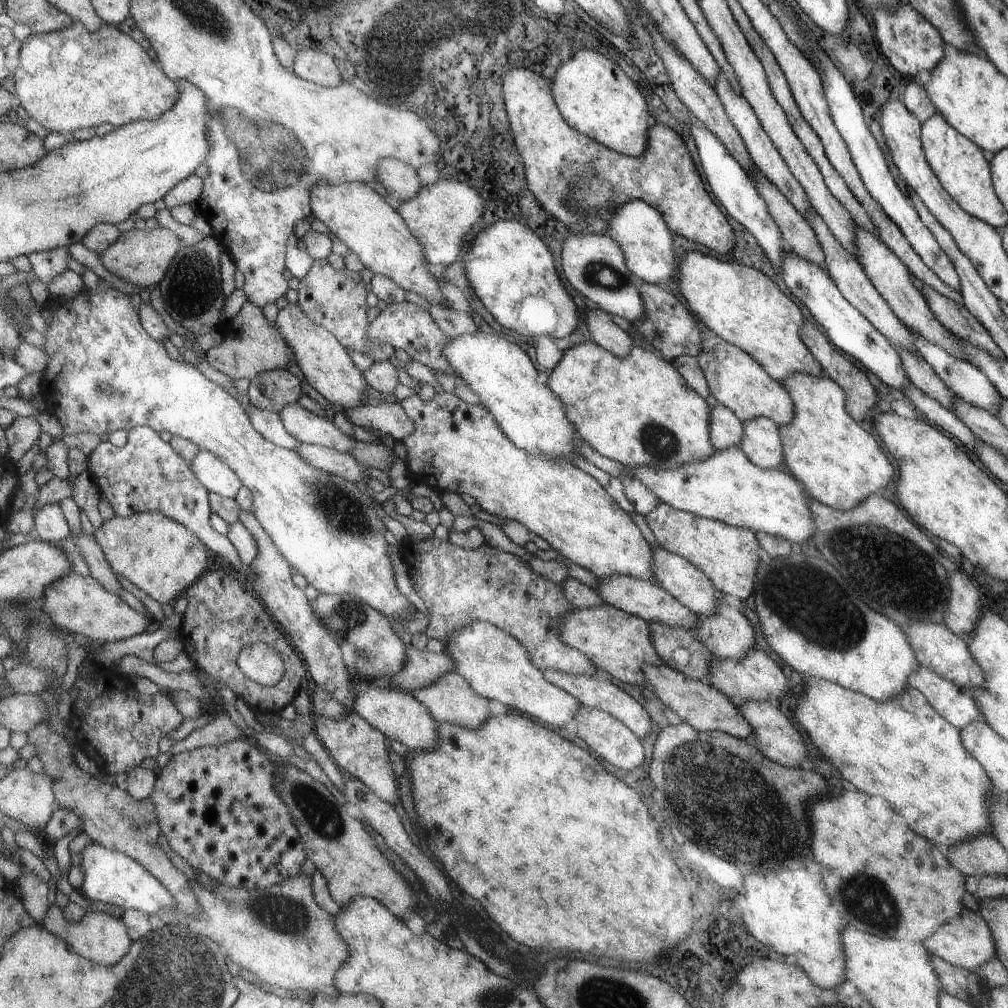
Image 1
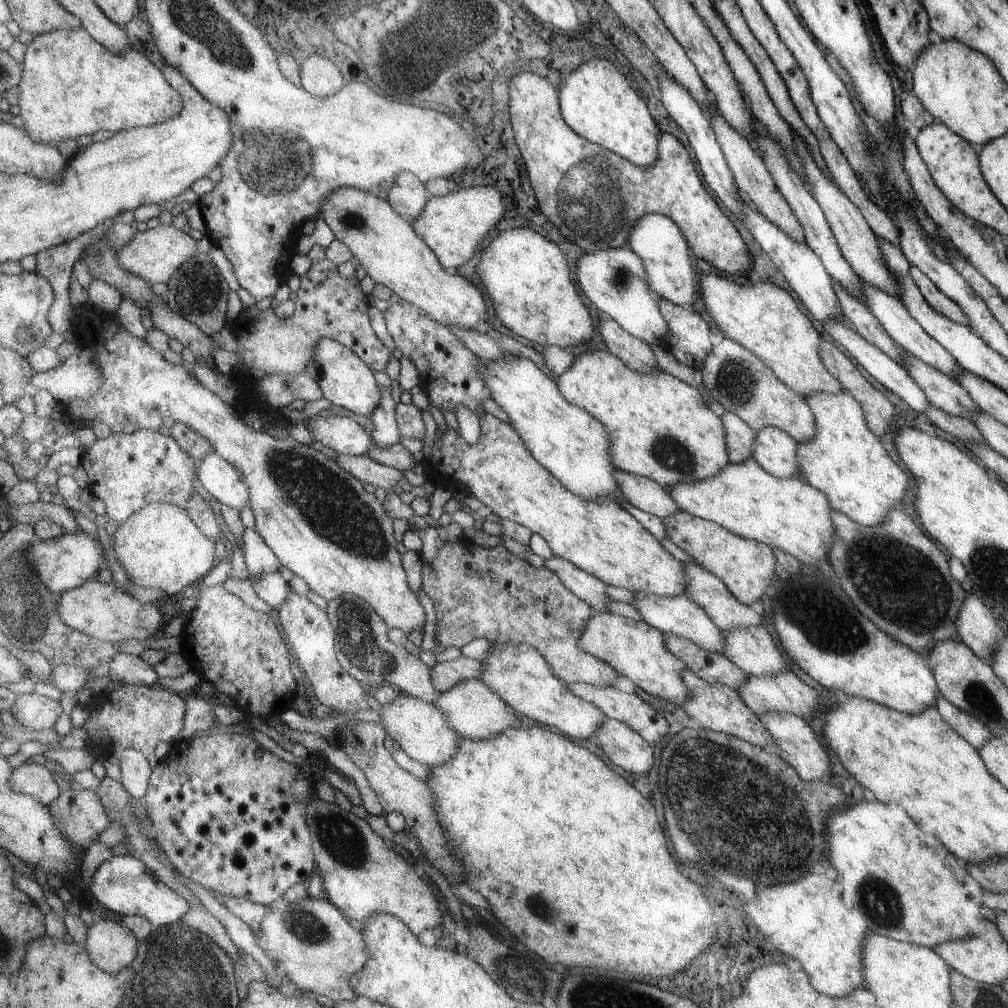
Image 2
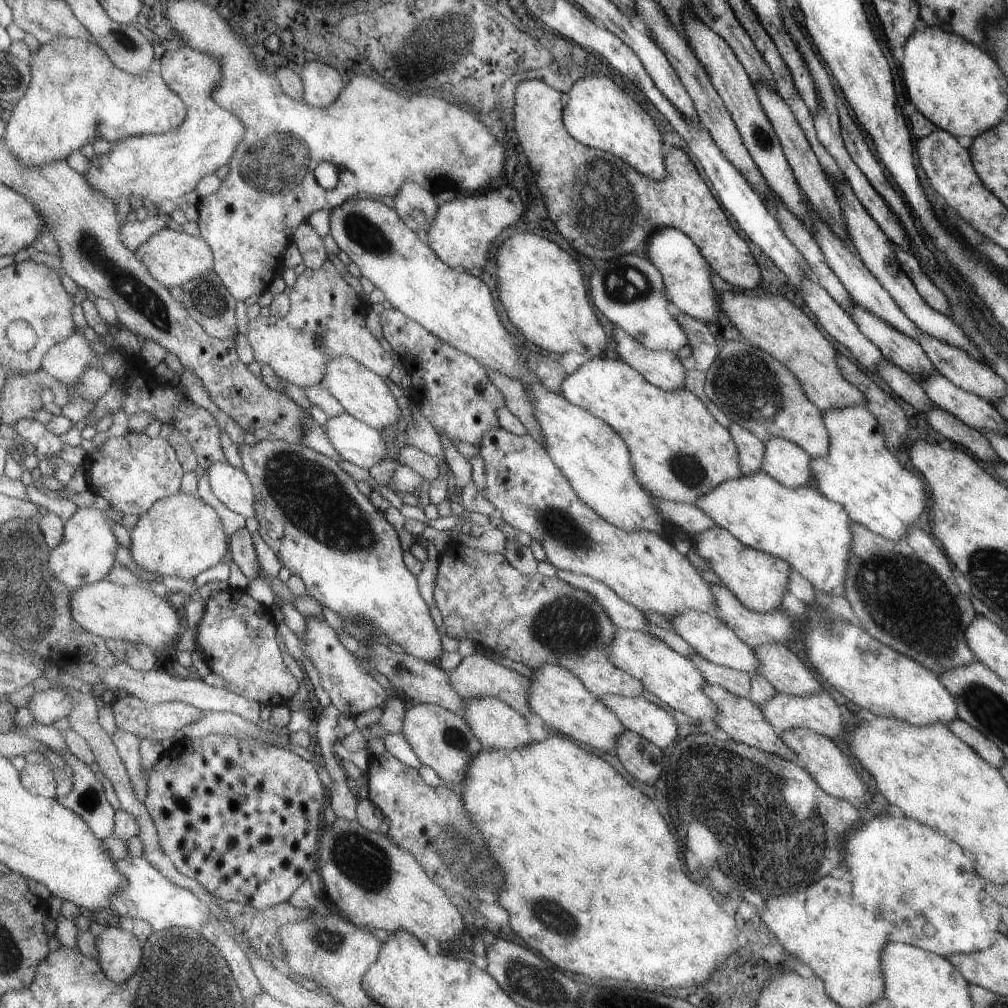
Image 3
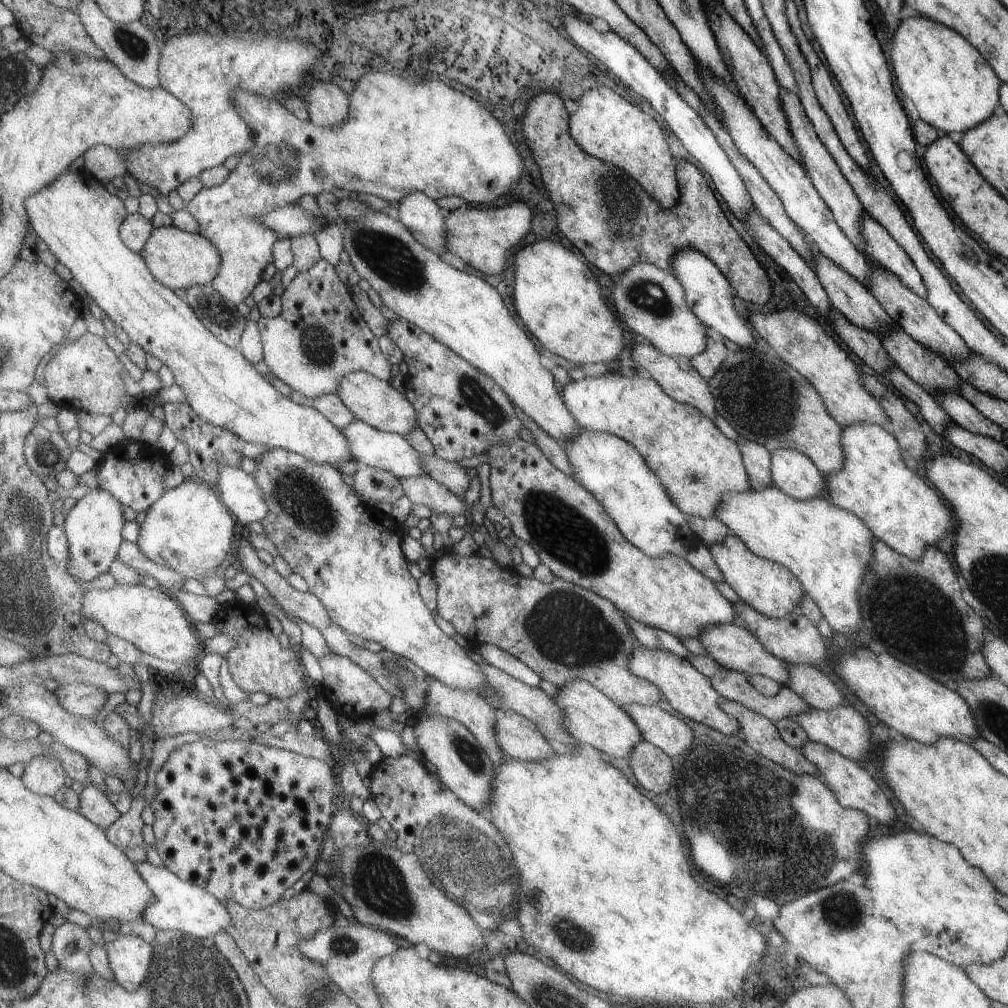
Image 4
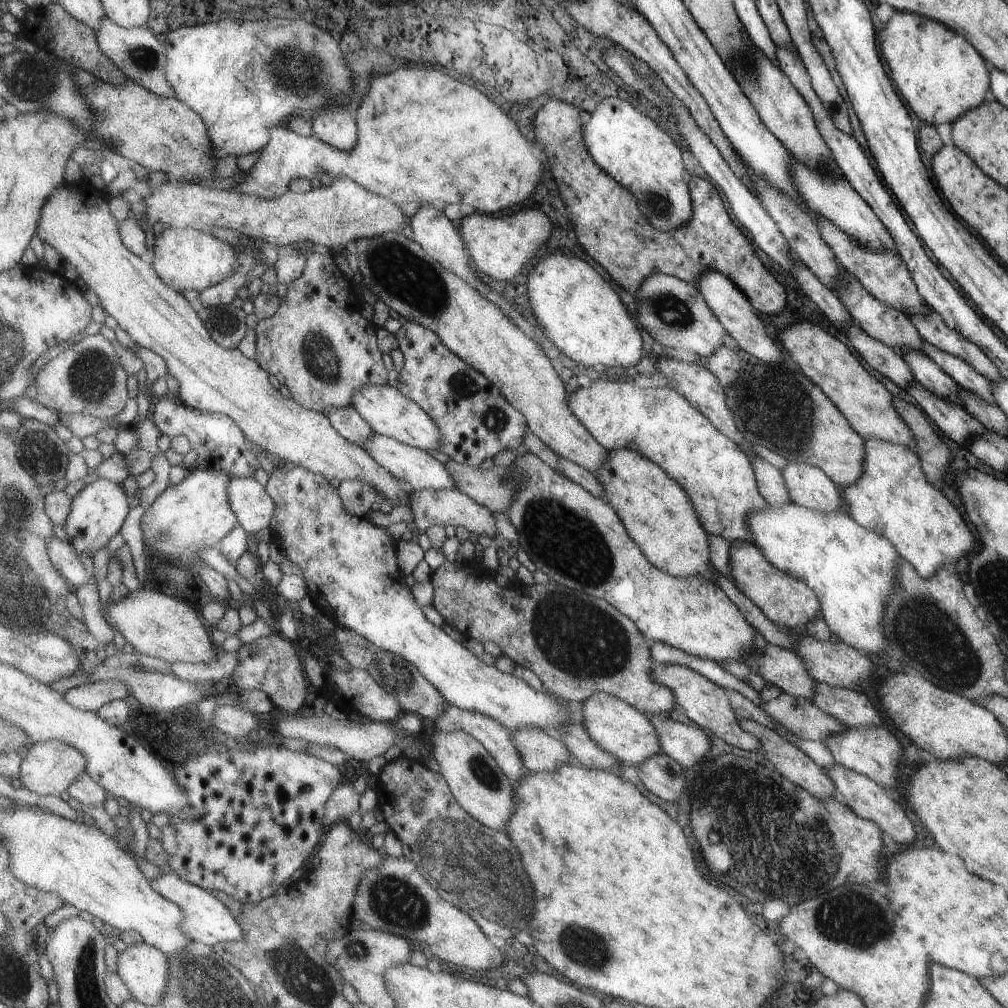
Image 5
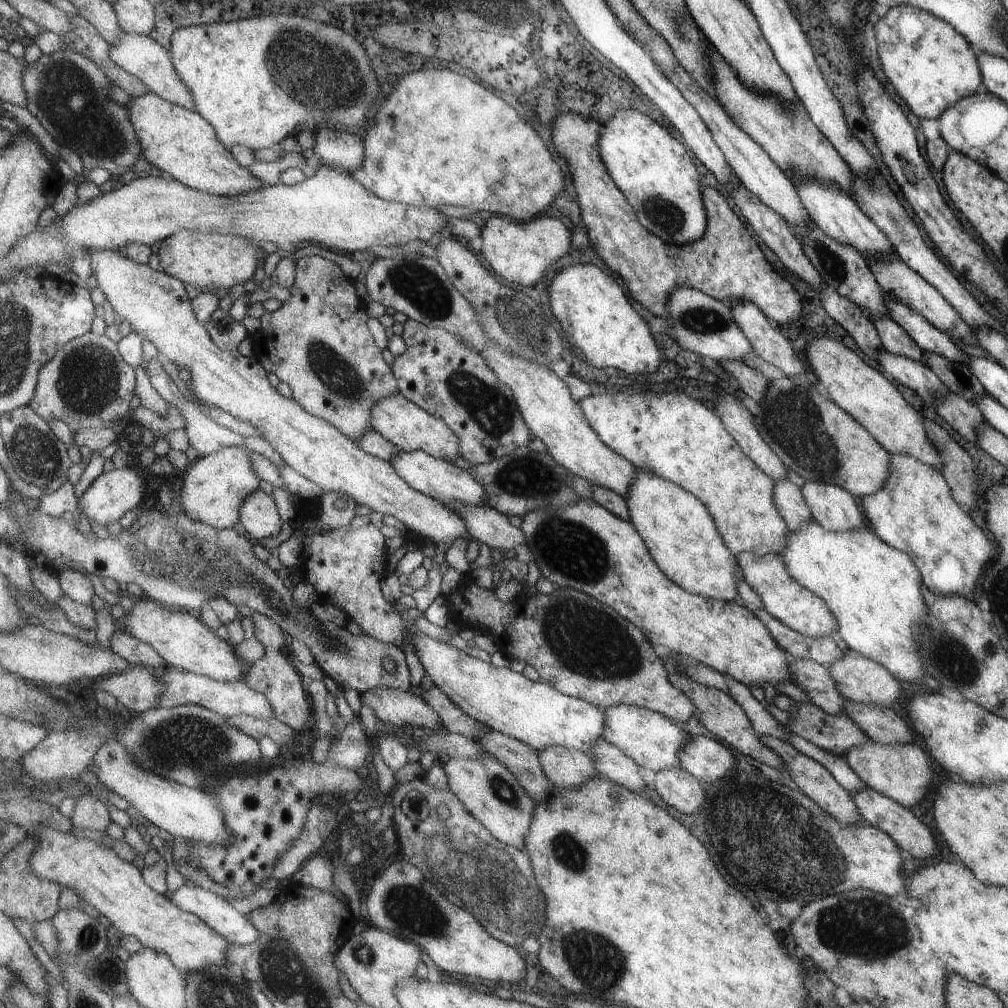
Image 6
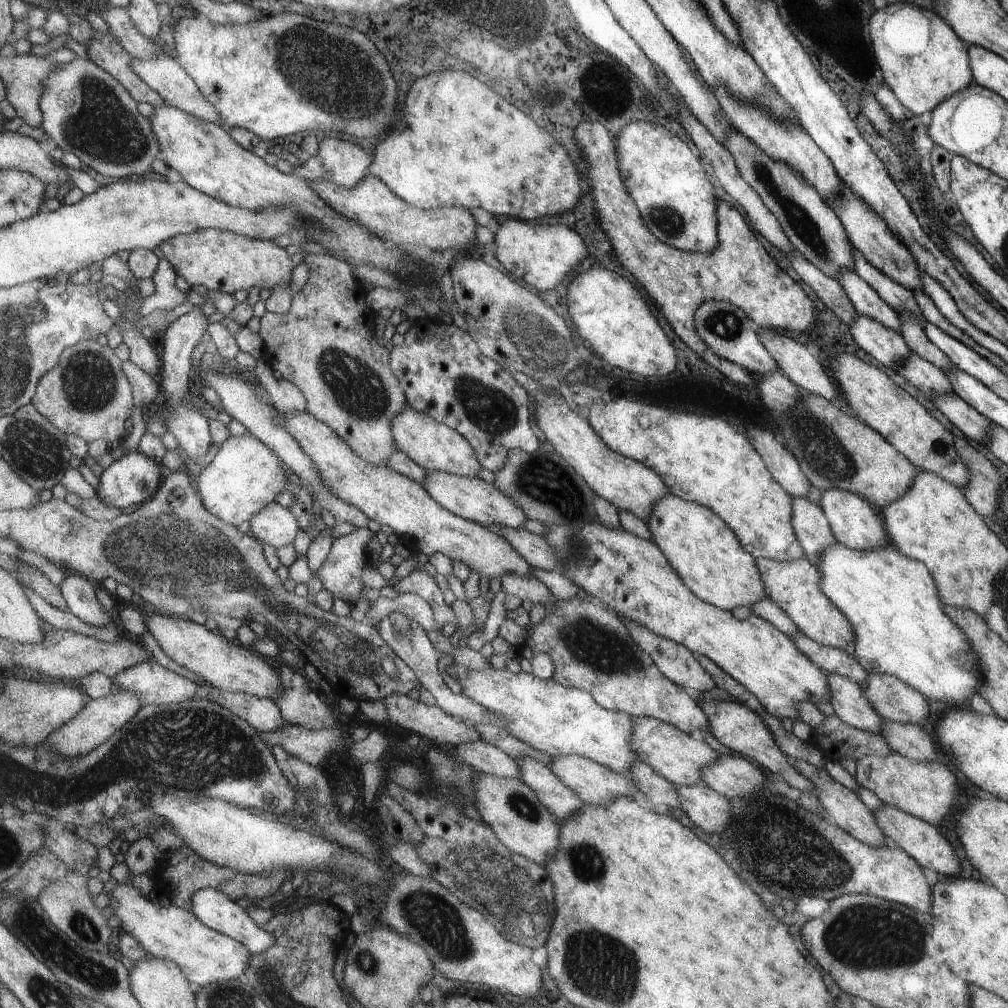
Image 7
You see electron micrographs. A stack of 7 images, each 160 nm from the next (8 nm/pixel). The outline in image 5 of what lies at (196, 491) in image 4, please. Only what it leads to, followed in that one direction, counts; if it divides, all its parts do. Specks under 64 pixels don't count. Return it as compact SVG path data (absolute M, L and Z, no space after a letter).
M193 467L187 472L183 481L179 484L171 484L167 490L163 491L163 494L159 495L142 518L142 529L146 536L147 544L153 548L152 552L161 559L168 559L170 562L176 562L176 565L181 564L181 566L186 566L188 569L191 568L194 572L199 573L202 581L208 587L210 594L226 607L234 605L227 590L227 588L229 588L229 580L217 572L217 570L213 570L209 565L201 562L199 552L201 552L203 548L218 547L219 542L221 542L237 524L240 524L230 501L229 486L231 481L232 477L221 470Z

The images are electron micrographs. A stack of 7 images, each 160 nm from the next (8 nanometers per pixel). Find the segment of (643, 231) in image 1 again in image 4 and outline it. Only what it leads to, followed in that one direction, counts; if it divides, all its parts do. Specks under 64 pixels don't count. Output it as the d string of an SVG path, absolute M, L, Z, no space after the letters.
M683 249L678 252L677 255L674 256L673 259L670 260L670 268L671 273L673 273L673 276L678 280L678 283L684 288L685 290L685 300L686 303L689 305L689 308L694 312L695 316L698 316L698 319L707 327L714 328L721 334L721 336L724 338L725 341L733 342L738 347L749 347L751 344L753 344L753 340L757 340L757 338L751 338L751 334L749 334L749 330L747 330L747 324L733 312L733 304L731 304L731 290L729 290L729 281L722 275L722 272L719 270L717 265L712 261L710 258L707 258L702 252L697 252L693 249Z

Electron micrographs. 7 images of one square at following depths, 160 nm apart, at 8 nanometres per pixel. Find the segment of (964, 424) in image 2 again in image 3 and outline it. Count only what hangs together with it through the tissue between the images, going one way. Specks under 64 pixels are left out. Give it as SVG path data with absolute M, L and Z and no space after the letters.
M883 356L875 373L887 383L896 396L904 400L904 406L910 406L922 413L934 406L916 380L913 380L906 372Z

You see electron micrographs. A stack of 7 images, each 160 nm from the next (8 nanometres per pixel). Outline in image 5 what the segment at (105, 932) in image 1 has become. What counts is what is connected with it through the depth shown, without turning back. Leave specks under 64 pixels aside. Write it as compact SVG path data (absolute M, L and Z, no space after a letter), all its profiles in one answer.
M147 942L135 943L120 953L119 976L138 1001L148 1005L162 1003L169 986L170 956Z

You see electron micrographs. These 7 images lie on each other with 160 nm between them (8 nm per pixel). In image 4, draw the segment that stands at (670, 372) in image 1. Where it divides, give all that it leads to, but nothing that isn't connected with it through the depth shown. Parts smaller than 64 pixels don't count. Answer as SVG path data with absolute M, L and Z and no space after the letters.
M613 369L599 376L585 375L577 381L565 383L561 394L563 402L579 426L593 432L608 432L626 440L638 449L649 468L661 478L665 490L675 506L690 516L710 517L718 510L718 504L726 492L750 491L750 481L742 463L742 453L738 445L727 440L711 422L710 417L691 405L680 403L667 396L659 385L644 373L635 376L617 376Z

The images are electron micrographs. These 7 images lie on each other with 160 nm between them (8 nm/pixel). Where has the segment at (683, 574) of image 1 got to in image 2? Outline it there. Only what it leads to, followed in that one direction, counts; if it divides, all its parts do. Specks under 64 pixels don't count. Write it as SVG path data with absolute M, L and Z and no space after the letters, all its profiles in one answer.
M684 563L686 592L682 595L698 604L707 612L717 628L723 631L761 625L761 616L749 607L741 604L727 587L708 570L697 563Z

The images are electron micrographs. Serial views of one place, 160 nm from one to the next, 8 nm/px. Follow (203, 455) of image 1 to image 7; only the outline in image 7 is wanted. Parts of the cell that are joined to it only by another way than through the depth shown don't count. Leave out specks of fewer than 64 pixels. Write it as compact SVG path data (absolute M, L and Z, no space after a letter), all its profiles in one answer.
M277 502L269 503L267 507L263 507L257 515L252 516L251 533L257 537L264 544L269 543L275 548L291 544L295 538L297 538L297 532L299 532L300 524L298 518L294 515L294 512L285 506Z

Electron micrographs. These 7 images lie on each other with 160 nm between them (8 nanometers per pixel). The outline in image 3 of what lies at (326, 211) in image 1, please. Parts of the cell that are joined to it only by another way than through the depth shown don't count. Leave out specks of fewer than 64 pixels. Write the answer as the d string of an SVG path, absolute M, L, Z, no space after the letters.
M371 196L347 199L330 211L330 233L375 288L383 290L393 308L422 324L429 332L474 357L483 368L519 379L528 364L518 356L520 344L501 326L489 288L479 278L451 268L425 242L424 236L403 222L397 209Z

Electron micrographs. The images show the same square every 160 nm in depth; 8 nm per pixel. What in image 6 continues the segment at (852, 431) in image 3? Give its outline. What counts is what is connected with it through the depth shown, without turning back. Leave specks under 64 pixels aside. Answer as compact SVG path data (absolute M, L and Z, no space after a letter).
M891 455L889 476L882 487L874 494L865 495L862 500L866 512L867 527L885 544L906 552L922 576L921 584L936 595L959 595L971 592L973 582L977 580L981 568L989 562L993 544L981 532L979 526L955 504L955 500L945 478L937 468L923 464L912 456Z

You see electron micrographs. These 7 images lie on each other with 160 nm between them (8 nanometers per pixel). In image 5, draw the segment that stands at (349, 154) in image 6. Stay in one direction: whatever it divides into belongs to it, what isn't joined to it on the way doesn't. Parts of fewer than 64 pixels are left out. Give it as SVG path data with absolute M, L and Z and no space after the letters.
M331 105L315 113L313 122L314 134L331 146L348 151L358 143L358 119L352 107Z

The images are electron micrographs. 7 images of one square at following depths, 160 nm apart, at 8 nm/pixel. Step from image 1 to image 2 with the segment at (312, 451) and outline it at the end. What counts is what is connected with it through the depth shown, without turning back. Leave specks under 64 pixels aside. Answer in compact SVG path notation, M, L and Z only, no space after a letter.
M338 453L335 460L353 476L375 488L381 487L385 490L391 490L403 478L403 471L381 464L369 455L357 456Z

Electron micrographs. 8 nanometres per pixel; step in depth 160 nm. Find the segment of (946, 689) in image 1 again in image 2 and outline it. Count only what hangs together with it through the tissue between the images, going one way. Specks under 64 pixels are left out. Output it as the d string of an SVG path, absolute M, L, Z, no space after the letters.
M941 693L935 699L934 707L939 711L942 719L975 750L981 748L982 744L991 737L990 729L986 727L986 724L965 711L959 710L950 701L946 701Z

